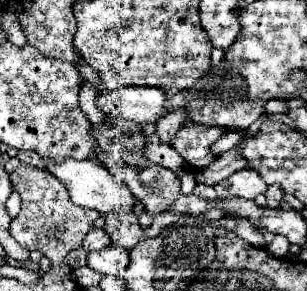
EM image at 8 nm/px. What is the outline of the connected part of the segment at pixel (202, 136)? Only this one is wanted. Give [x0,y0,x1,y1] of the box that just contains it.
[171,125,227,169]

